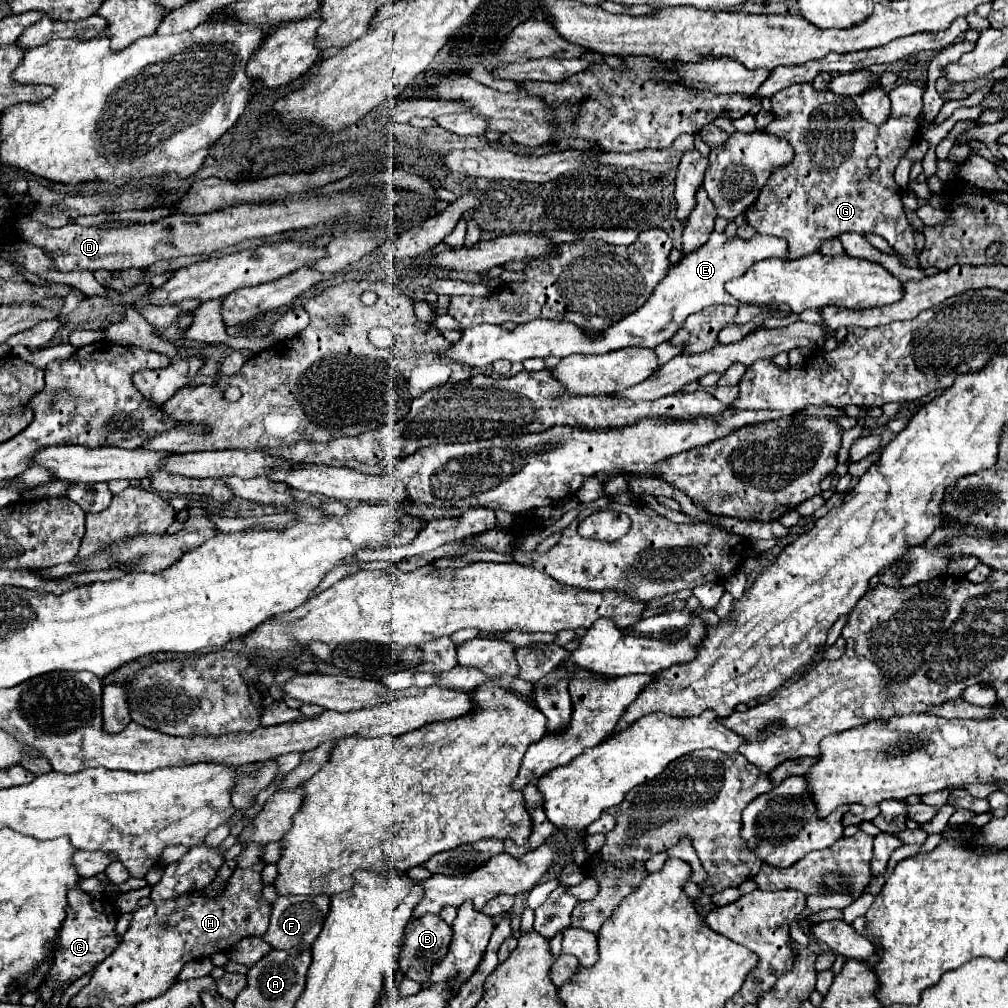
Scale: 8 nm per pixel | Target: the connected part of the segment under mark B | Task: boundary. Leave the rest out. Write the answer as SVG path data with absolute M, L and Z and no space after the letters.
M437 914L411 920L401 948L401 972L417 984L429 984L429 968L445 958L451 938L451 926Z

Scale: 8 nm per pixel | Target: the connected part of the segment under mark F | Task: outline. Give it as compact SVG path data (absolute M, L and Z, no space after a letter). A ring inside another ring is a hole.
M319 894L319 896L277 896L273 904L273 914L267 932L263 934L263 940L269 942L273 948L303 948L311 946L313 940L319 936L323 928L323 920L329 912L329 896Z

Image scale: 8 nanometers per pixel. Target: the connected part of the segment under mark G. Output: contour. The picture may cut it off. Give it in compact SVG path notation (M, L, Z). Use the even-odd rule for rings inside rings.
M793 84L785 90L779 90L771 96L771 114L773 122L765 128L765 132L787 140L795 156L787 168L777 168L765 188L761 190L759 202L745 214L747 222L759 234L771 234L785 238L789 242L789 258L801 258L807 254L817 252L823 240L837 238L841 232L875 232L885 238L899 256L911 256L915 252L915 238L913 228L909 226L903 204L901 204L901 190L893 180L893 170L899 160L905 156L909 146L921 132L921 108L923 108L923 92L925 88L919 84L899 84L889 92L891 100L891 114L885 124L875 126L869 124L859 112L857 106L849 96L839 96L829 90L817 92L811 84ZM877 156L881 160L879 170L867 170L867 158Z

